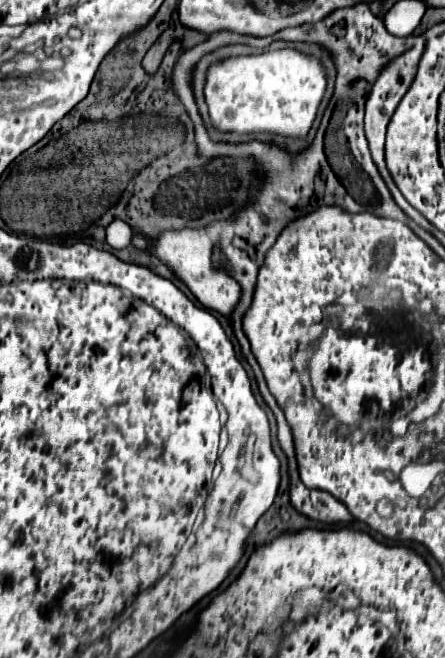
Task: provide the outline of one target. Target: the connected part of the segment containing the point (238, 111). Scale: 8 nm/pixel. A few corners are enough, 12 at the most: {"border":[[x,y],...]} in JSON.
{"border":[[286,48],[212,64],[222,132],[306,136],[326,72]]}

